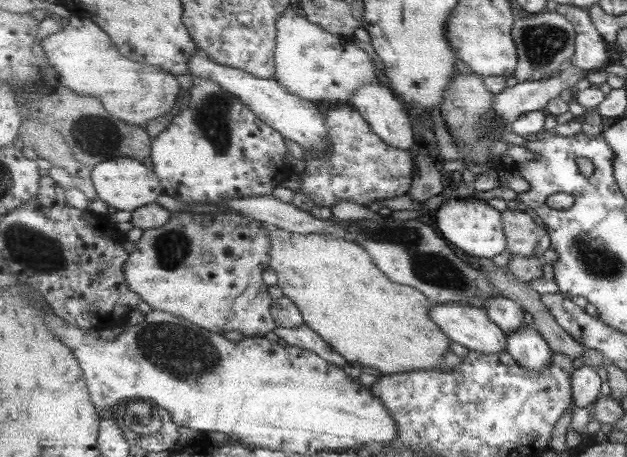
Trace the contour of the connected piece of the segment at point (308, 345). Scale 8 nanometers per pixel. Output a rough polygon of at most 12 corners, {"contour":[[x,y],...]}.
{"contour":[[306,324],[274,330],[289,346],[315,351],[340,367],[350,362]]}

